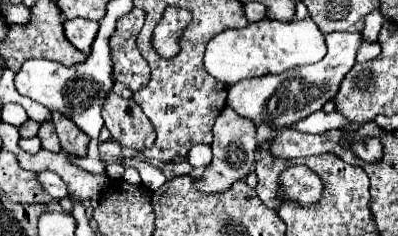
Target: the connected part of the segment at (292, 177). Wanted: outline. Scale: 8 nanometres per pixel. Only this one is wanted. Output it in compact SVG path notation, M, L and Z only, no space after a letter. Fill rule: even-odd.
M293 165L279 175L279 189L283 191L283 199L295 201L301 207L309 207L317 203L323 195L323 183L313 171L305 165Z

